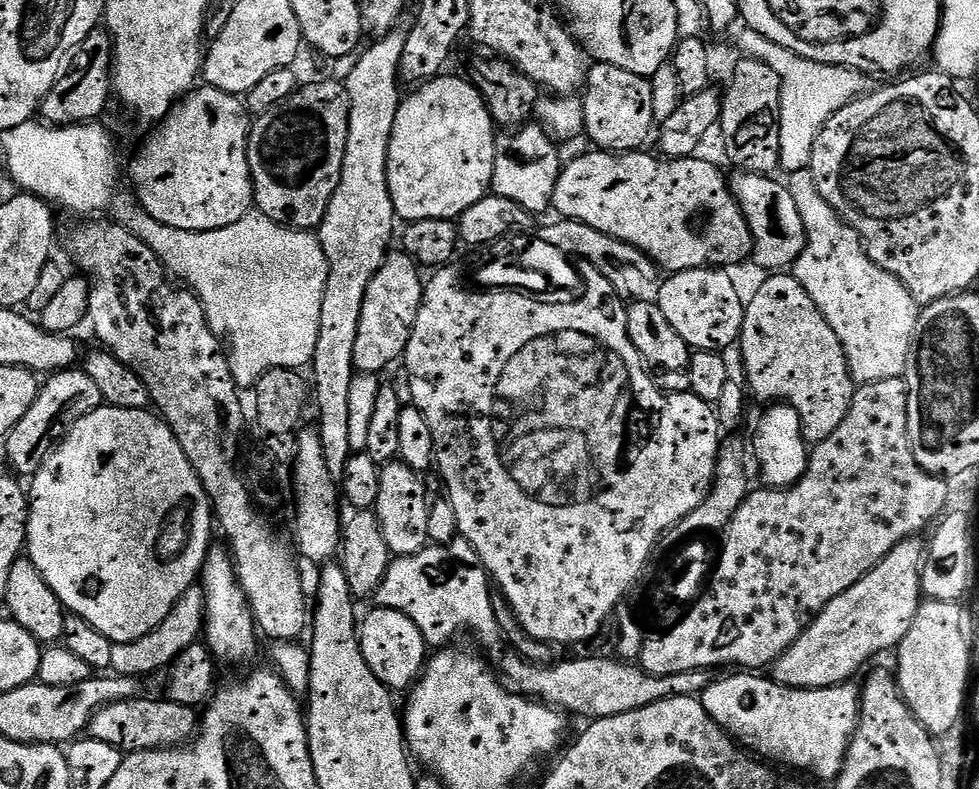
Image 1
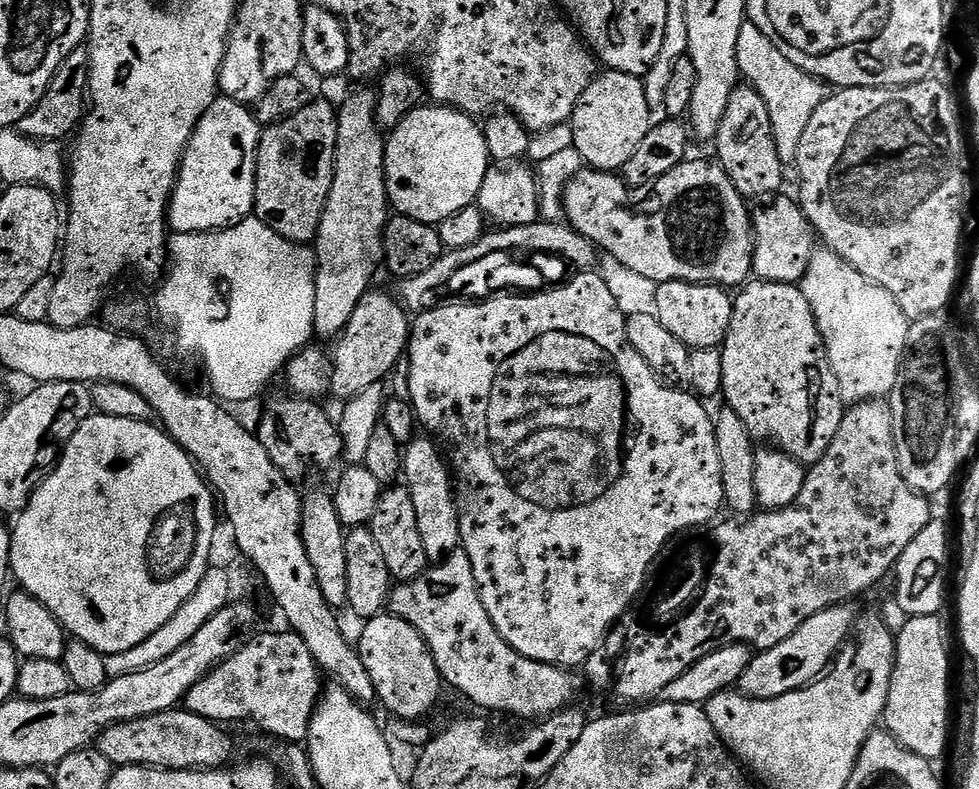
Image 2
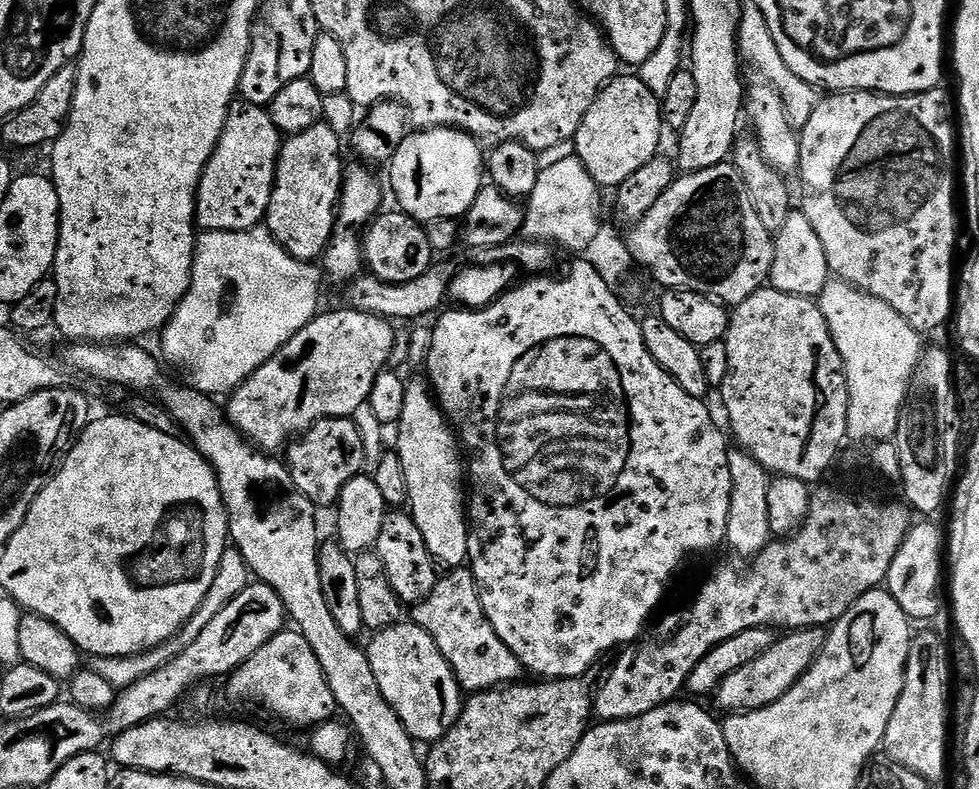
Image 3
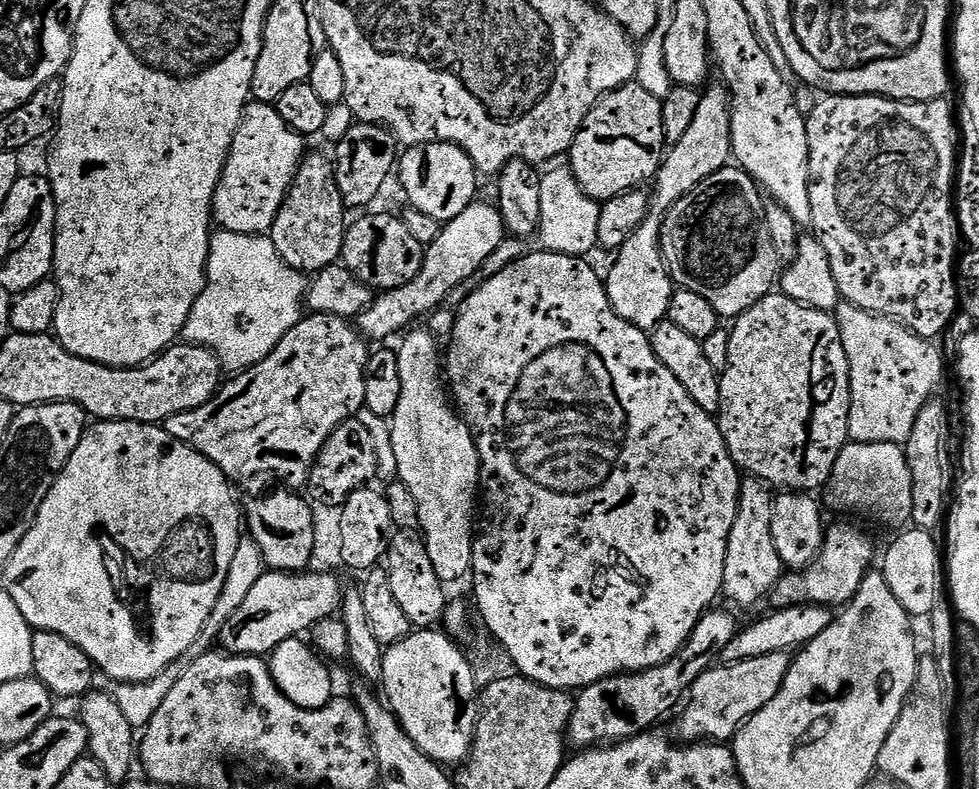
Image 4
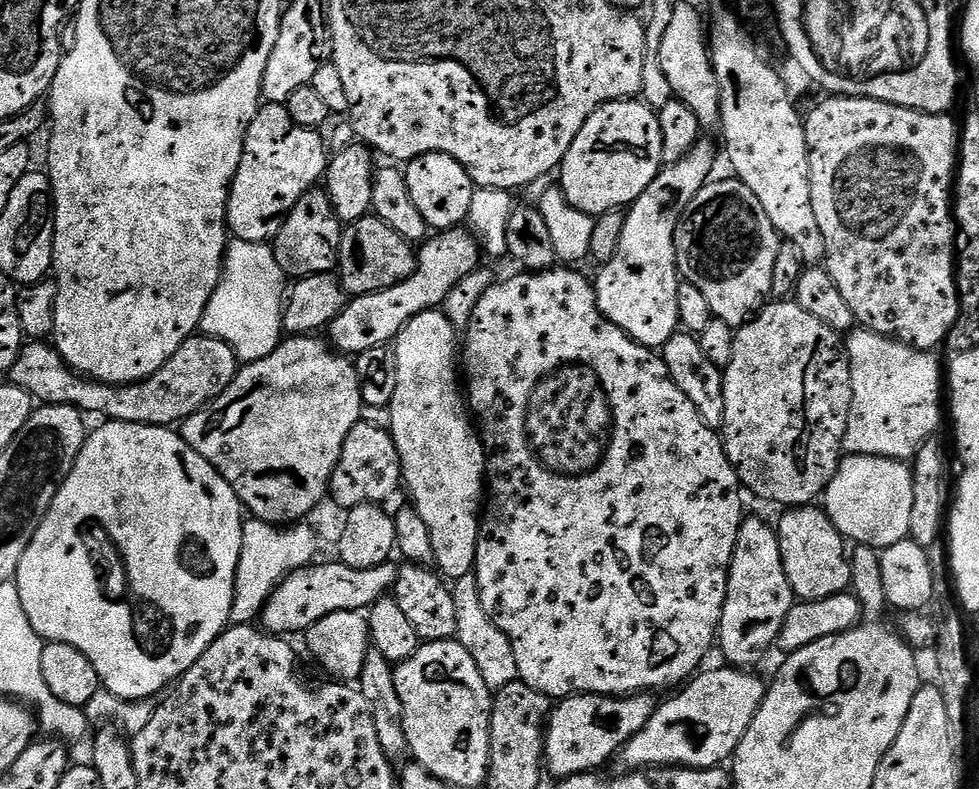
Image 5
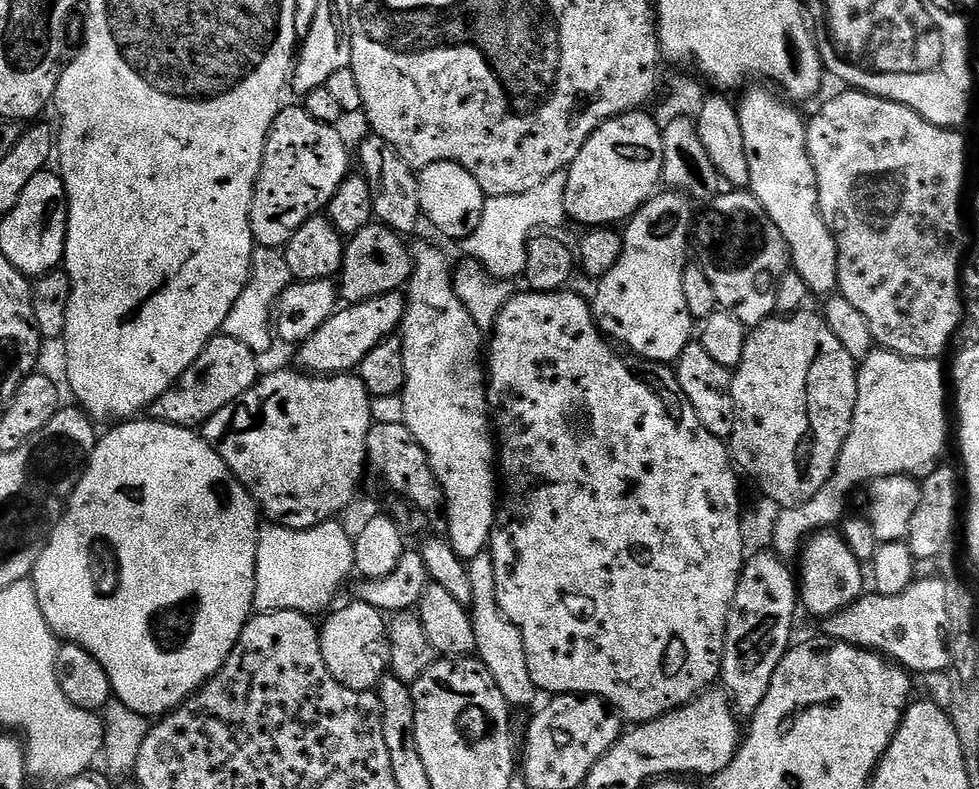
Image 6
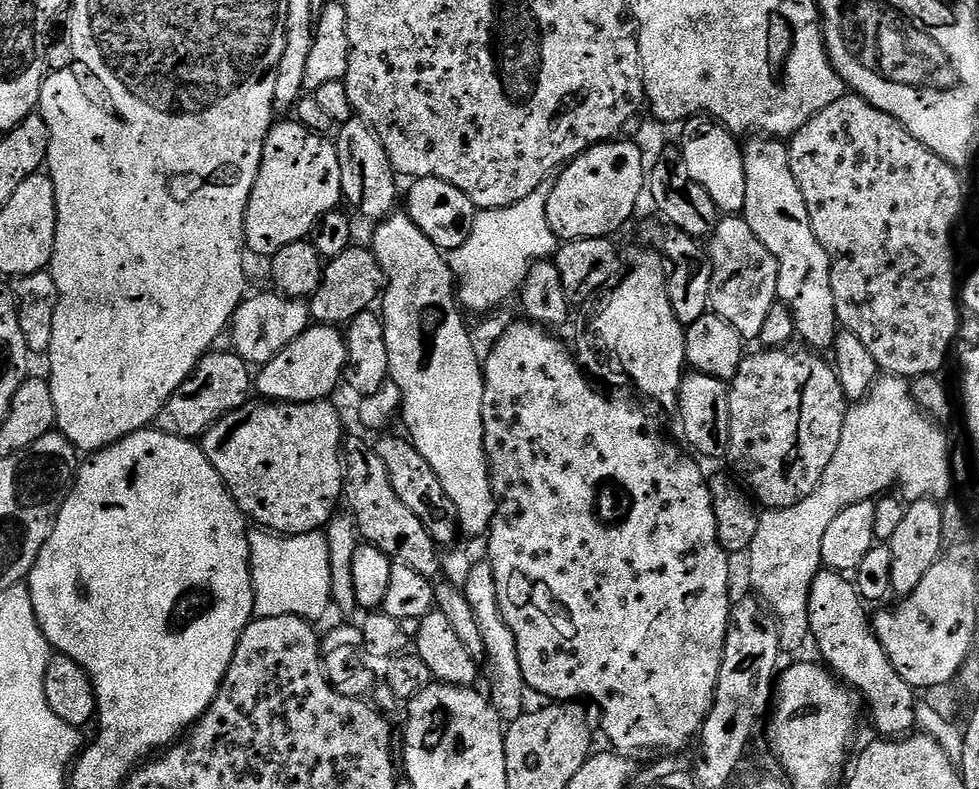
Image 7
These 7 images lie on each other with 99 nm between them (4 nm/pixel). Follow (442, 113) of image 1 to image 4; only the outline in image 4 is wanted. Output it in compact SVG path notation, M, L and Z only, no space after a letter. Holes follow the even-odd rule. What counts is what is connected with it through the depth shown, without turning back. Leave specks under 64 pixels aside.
M419 144L417 148L407 149L398 160L398 176L400 172L400 184L408 195L408 204L411 207L422 210L430 218L447 222L458 218L466 206L470 206L476 199L476 179L478 173L472 165L472 160L456 144Z

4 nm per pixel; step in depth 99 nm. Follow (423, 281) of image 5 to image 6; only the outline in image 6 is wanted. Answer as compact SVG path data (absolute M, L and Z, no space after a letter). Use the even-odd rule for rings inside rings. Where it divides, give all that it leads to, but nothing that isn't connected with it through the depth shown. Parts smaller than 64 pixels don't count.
M399 291L387 296L363 300L361 304L345 305L332 313L297 347L295 367L315 375L339 375L353 371L360 361L380 343L401 327L405 297Z

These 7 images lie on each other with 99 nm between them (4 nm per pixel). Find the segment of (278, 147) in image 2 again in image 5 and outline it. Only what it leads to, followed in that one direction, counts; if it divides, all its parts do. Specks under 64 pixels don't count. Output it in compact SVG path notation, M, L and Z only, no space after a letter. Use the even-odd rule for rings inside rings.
M320 186L313 188L296 203L280 228L278 248L286 261L287 271L291 275L293 272L296 278L331 273L340 263L344 233L342 221L336 216L336 208L327 191Z

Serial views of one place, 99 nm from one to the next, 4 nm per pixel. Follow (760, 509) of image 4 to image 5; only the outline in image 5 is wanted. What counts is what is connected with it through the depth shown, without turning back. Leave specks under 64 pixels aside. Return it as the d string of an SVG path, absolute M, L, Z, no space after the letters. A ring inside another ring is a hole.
M745 517L728 575L726 602L720 619L718 648L733 667L754 668L780 636L786 615L796 603L796 595L786 578L779 533L760 518Z

